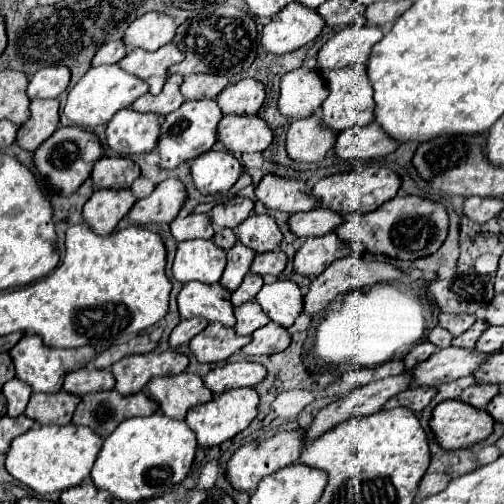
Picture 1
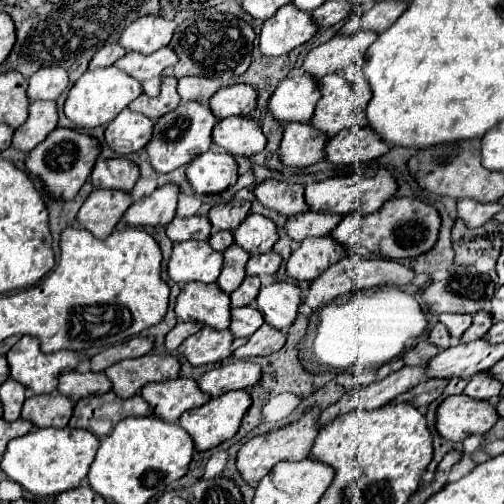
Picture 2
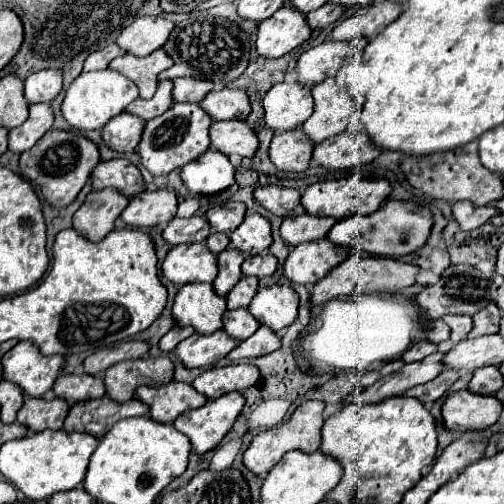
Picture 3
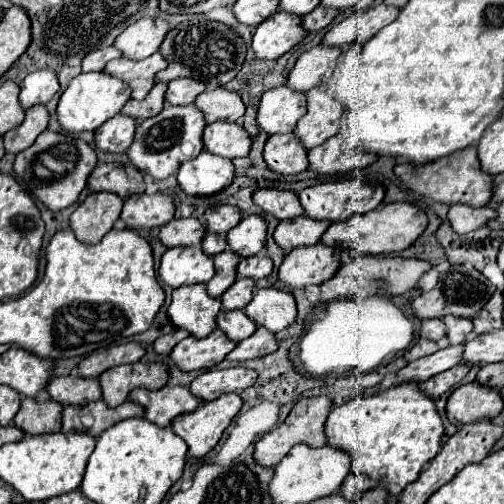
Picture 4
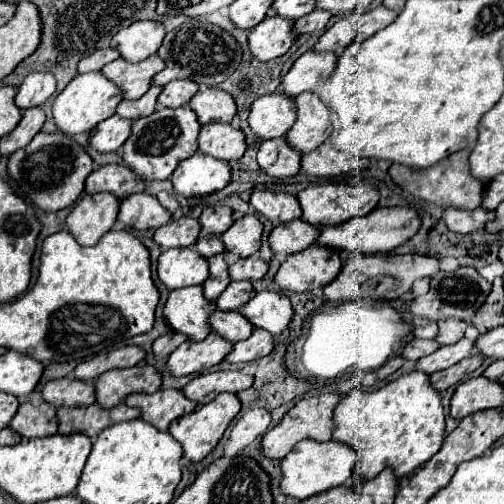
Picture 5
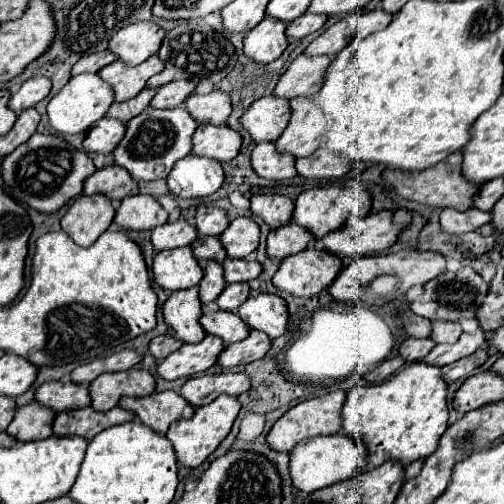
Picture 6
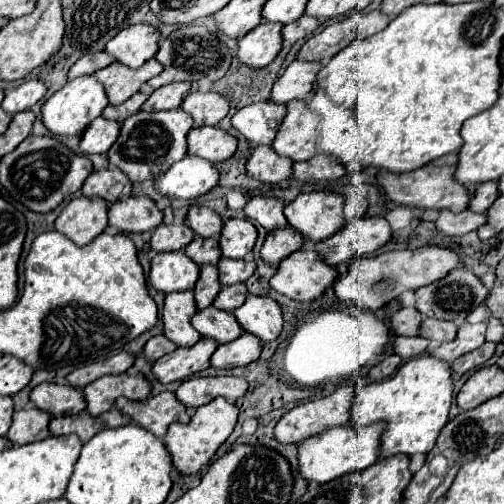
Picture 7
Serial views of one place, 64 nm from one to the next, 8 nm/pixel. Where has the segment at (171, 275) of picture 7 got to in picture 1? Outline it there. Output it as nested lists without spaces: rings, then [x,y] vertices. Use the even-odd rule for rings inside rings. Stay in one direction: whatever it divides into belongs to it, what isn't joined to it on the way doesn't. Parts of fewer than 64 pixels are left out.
[[[186,240],[178,244],[172,276],[178,282],[219,282],[226,266],[226,252],[216,248],[212,240]]]

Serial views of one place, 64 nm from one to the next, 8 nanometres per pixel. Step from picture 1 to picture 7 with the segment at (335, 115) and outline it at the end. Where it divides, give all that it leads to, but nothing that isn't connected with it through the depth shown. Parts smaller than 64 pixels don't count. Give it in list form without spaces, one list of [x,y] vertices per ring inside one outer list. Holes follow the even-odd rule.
[[[292,100],[286,104],[284,122],[276,134],[272,148],[294,162],[310,160],[316,156],[316,132],[318,132],[318,116],[308,112],[306,104],[300,100]]]

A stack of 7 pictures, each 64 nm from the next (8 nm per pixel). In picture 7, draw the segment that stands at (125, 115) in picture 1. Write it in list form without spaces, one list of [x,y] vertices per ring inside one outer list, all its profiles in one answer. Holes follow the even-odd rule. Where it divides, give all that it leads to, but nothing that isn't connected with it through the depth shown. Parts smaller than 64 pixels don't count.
[[[96,118],[82,134],[78,148],[82,154],[106,154],[108,148],[116,142],[118,132],[120,132],[118,122],[106,120],[106,118]]]

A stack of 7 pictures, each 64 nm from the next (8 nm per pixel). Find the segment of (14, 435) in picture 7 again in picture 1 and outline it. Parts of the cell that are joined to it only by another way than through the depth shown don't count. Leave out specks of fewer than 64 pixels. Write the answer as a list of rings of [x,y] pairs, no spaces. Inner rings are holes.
[[[68,392],[32,394],[30,402],[24,410],[24,416],[32,418],[38,424],[66,426],[66,424],[70,424],[78,402],[80,402],[80,396],[74,396]]]

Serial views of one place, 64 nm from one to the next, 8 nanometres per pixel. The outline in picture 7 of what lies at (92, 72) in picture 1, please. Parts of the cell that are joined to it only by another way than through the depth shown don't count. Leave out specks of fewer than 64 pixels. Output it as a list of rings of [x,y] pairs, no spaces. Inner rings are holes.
[[[80,76],[72,82],[68,82],[64,88],[60,88],[56,94],[52,94],[42,104],[42,124],[50,130],[54,136],[74,136],[82,134],[86,126],[102,114],[102,110],[108,106],[106,90],[94,76]]]

